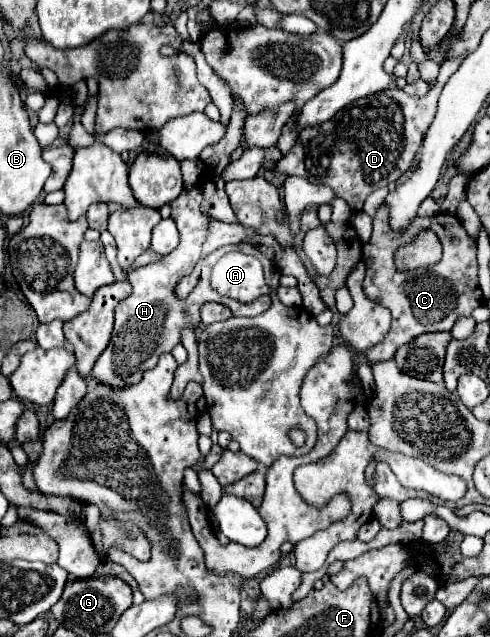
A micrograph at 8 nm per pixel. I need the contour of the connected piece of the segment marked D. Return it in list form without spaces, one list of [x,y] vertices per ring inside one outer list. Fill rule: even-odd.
[[[464,57],[446,59],[440,65],[438,81],[426,97],[408,97],[398,87],[386,89],[346,105],[330,121],[306,127],[290,153],[286,153],[274,169],[282,175],[306,177],[308,181],[328,185],[352,207],[352,211],[362,211],[362,205],[372,191],[398,181],[412,167],[416,149],[436,115],[440,91],[460,67],[462,59]]]

